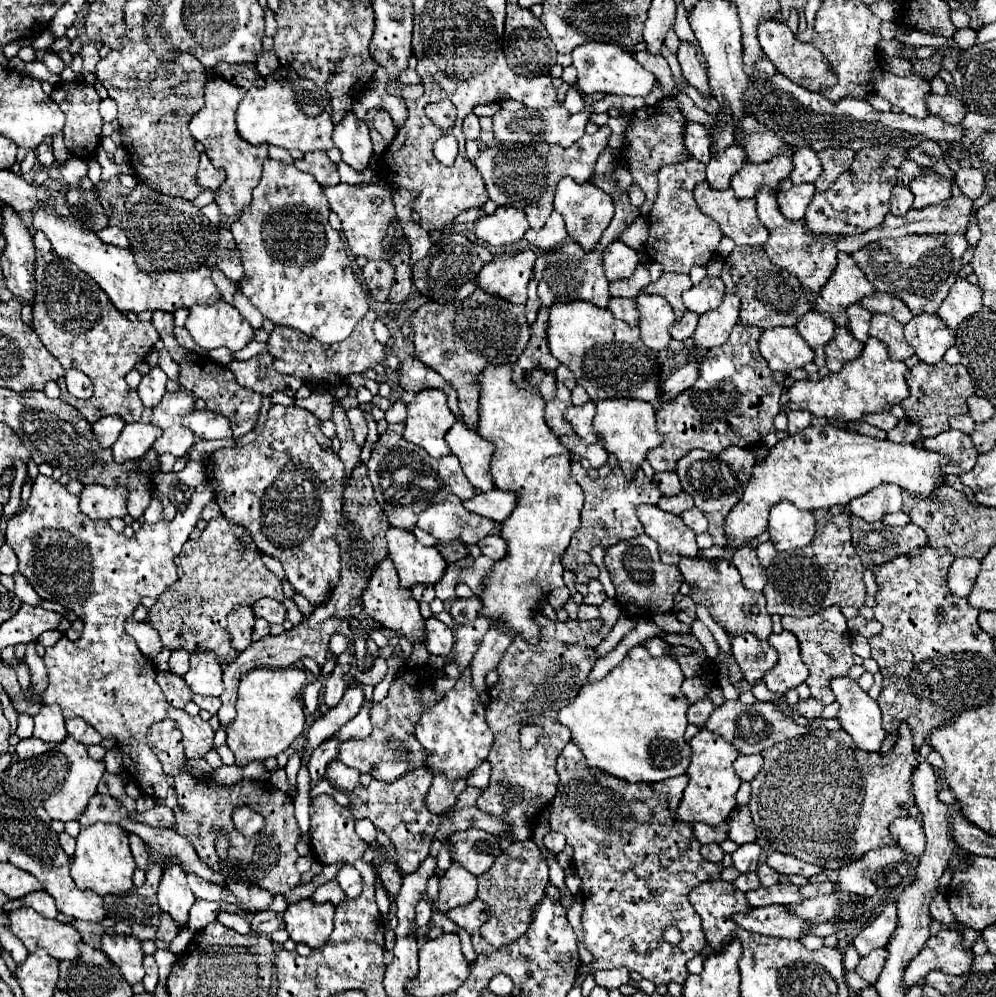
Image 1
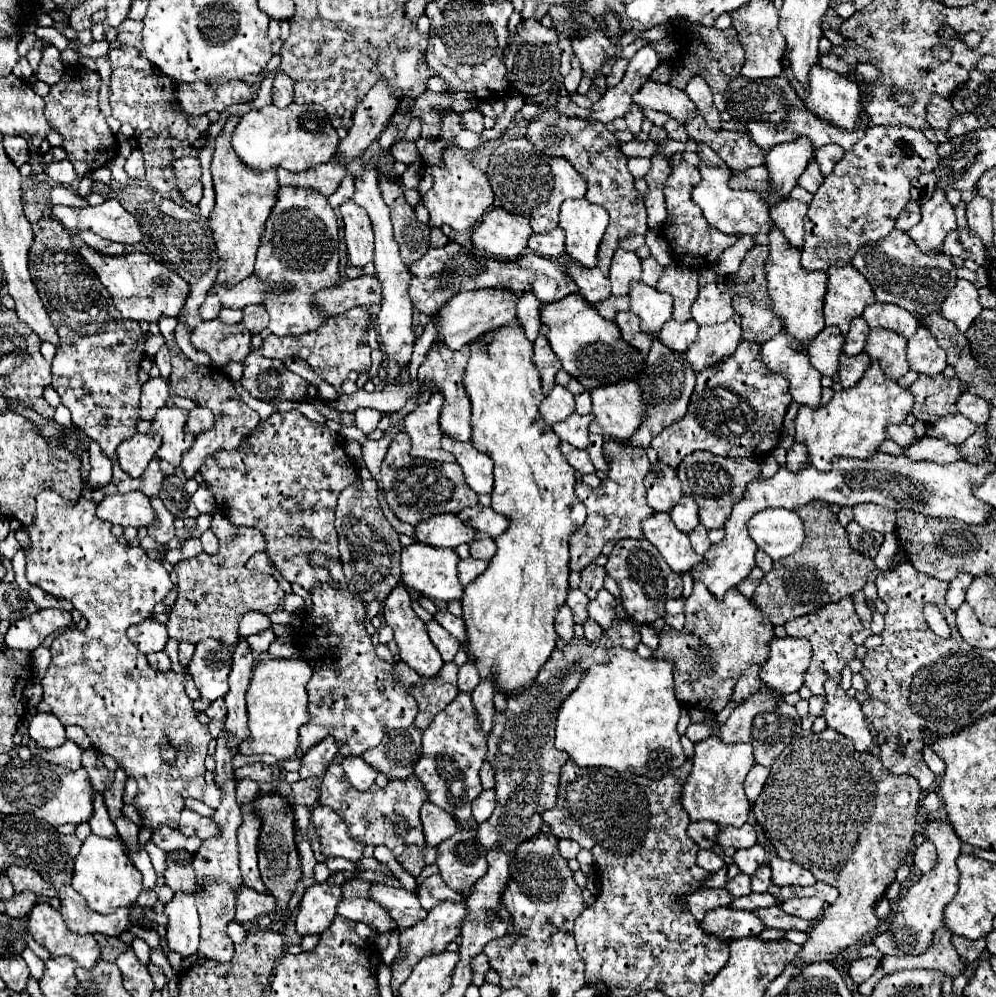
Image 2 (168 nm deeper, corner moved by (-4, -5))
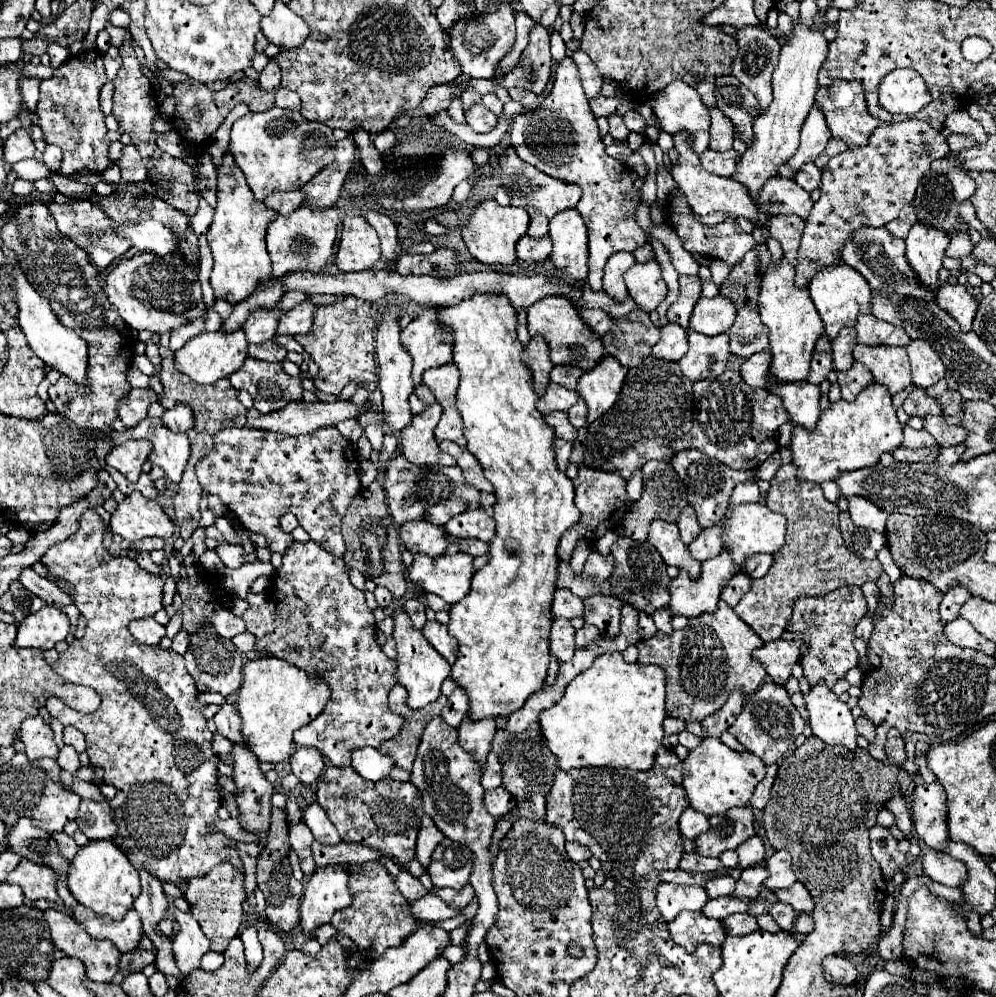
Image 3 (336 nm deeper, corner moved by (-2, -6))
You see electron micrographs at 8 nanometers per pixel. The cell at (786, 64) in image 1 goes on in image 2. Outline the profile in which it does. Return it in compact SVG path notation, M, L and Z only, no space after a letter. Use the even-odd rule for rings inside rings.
M783 59L783 69L785 69L785 75L789 77L793 89L797 91L797 95L805 101L805 107L815 115L815 117L821 117L823 121L829 121L831 125L837 125L839 129L855 129L855 123L857 119L861 117L863 113L863 105L861 105L861 91L859 91L859 85L851 79L845 79L841 77L839 73L835 71L825 71L821 65L815 65L811 69L811 77L809 77L809 85L803 87L801 83L797 83L797 79L793 77L791 69L789 69L789 61Z

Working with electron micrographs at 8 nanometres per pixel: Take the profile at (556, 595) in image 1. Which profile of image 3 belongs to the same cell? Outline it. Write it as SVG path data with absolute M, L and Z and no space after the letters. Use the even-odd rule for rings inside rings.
M553 618L551 626L551 654L559 658L559 662L567 662L575 652L575 628L565 618Z

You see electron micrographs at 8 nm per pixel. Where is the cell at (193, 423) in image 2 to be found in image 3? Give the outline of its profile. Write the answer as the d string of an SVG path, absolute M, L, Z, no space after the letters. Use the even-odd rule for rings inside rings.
M183 404L173 406L171 410L167 410L167 412L163 414L163 424L165 424L169 430L173 430L173 432L187 432L187 430L191 430L193 424L195 424L193 412L191 412L189 406L183 406Z

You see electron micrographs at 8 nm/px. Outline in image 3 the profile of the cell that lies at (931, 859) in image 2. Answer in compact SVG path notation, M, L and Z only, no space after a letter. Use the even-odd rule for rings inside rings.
M927 850L923 856L923 876L929 876L931 880L957 888L957 882L963 882L965 870L963 862L955 862L949 858L949 854L939 854L935 850Z

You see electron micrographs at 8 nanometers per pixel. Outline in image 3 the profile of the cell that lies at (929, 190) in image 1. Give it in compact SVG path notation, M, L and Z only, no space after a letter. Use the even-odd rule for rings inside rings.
M917 222L911 228L905 242L907 242L907 260L919 274L919 280L929 288L937 288L939 286L937 274L941 270L941 260L951 242L949 234L943 228Z

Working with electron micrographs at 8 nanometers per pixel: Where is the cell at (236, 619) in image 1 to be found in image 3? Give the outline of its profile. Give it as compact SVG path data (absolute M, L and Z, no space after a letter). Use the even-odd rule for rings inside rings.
M233 744L233 750L229 752L233 756L233 782L237 786L237 806L239 806L239 824L257 836L257 844L263 850L267 844L267 832L269 832L269 818L271 818L271 794L273 784L265 778L265 774L259 770L259 760L247 746Z

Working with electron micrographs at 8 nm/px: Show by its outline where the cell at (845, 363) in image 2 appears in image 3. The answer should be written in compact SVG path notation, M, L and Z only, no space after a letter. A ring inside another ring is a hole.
M855 362L847 372L839 372L837 380L841 386L841 396L845 400L855 400L855 396L873 382L873 374L861 362Z

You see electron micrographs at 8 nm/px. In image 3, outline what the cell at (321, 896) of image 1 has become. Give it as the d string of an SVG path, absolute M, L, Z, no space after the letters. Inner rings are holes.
M379 862L352 864L349 867L349 892L353 896L351 906L337 910L331 924L341 934L347 934L367 958L383 954L385 948L399 946L399 942L415 930L415 920L401 908L407 900L399 894L397 886L391 882L391 876L383 870L383 866L379 866Z

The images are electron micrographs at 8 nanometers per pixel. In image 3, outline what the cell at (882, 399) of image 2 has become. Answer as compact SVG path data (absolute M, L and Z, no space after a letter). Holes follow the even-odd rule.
M879 382L865 386L853 402L837 400L821 412L817 428L807 430L797 426L791 438L793 462L801 480L825 482L835 480L843 470L857 470L863 466L875 466L883 452L893 452L903 442L903 426L897 420L891 394Z

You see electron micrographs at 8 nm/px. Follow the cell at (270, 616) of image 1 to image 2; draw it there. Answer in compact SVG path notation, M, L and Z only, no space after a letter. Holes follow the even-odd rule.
M249 611L249 613L245 613L241 617L239 627L237 627L237 635L239 635L239 639L243 639L243 637L259 633L259 631L263 631L267 627L271 627L271 621L267 619L267 615L257 613L257 611Z

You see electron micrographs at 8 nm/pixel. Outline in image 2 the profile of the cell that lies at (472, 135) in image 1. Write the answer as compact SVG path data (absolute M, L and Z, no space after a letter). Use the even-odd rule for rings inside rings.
M477 109L463 113L461 119L463 119L465 129L469 129L469 131L473 131L473 133L477 133L477 135L483 133L483 129L485 129L485 127L483 127L483 115L481 115Z

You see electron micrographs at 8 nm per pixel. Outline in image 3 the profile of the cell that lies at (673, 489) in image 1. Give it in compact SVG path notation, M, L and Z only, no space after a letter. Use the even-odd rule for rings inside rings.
M651 460L643 466L643 494L641 494L639 502L635 504L635 510L631 510L631 514L621 522L619 534L643 542L647 538L649 524L655 518L661 518L661 520L667 520L667 522L677 522L677 516L679 516L679 512L685 504L687 504L687 500L685 500L683 484L679 482L679 476L675 474L671 462Z

